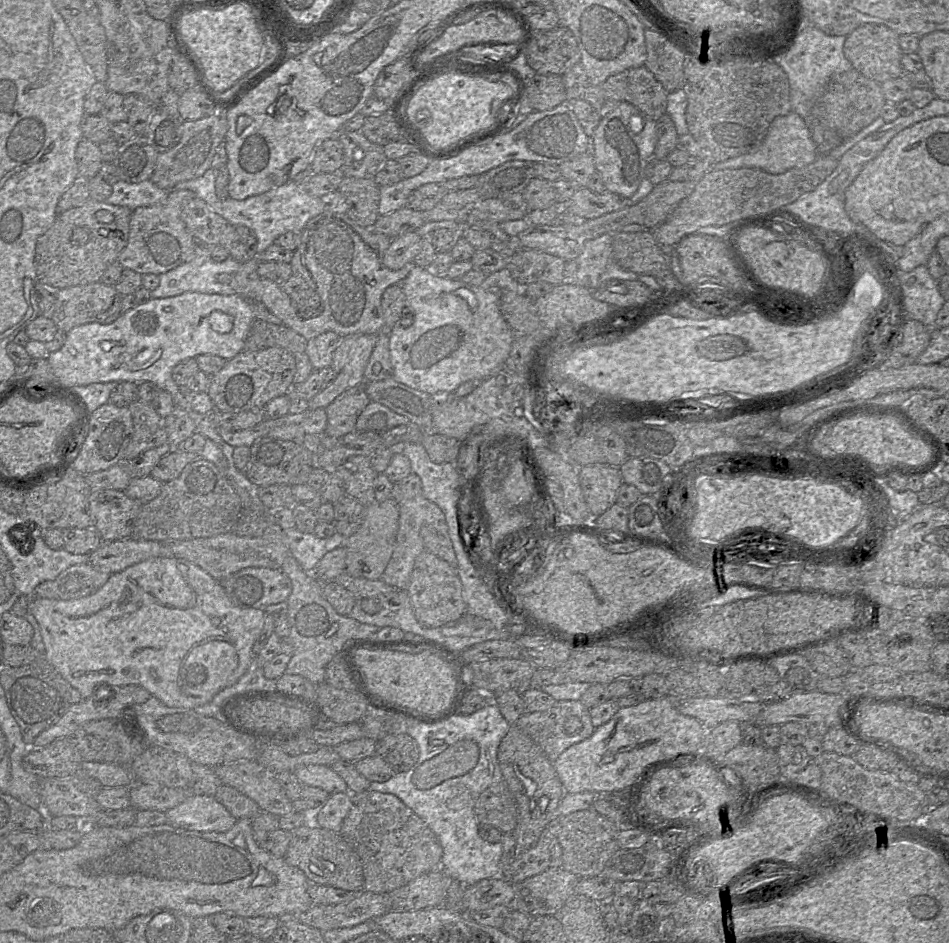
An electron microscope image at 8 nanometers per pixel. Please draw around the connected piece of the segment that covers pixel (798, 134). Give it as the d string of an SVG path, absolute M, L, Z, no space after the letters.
M791 111L787 115L777 116L771 122L765 138L756 149L723 162L708 163L708 170L756 168L770 174L782 174L792 168L811 164L817 157L817 145L811 137L805 120Z

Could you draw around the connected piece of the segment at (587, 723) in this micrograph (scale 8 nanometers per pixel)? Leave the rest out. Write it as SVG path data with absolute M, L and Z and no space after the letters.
M562 700L546 711L527 712L522 715L515 725L527 735L529 735L544 751L551 762L554 762L558 756L573 744L589 738L595 727L592 724L590 709L588 709L580 700Z

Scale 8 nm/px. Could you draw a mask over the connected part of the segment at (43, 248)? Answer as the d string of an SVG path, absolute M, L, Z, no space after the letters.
M88 199L84 204L57 215L52 226L37 238L34 254L36 282L51 290L100 282L105 270L116 260L125 248L130 229L132 211L124 206Z

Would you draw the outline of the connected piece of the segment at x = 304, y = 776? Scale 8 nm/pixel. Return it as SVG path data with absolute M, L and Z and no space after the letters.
M301 765L293 773L302 785L319 787L329 794L348 792L345 780L328 765Z

